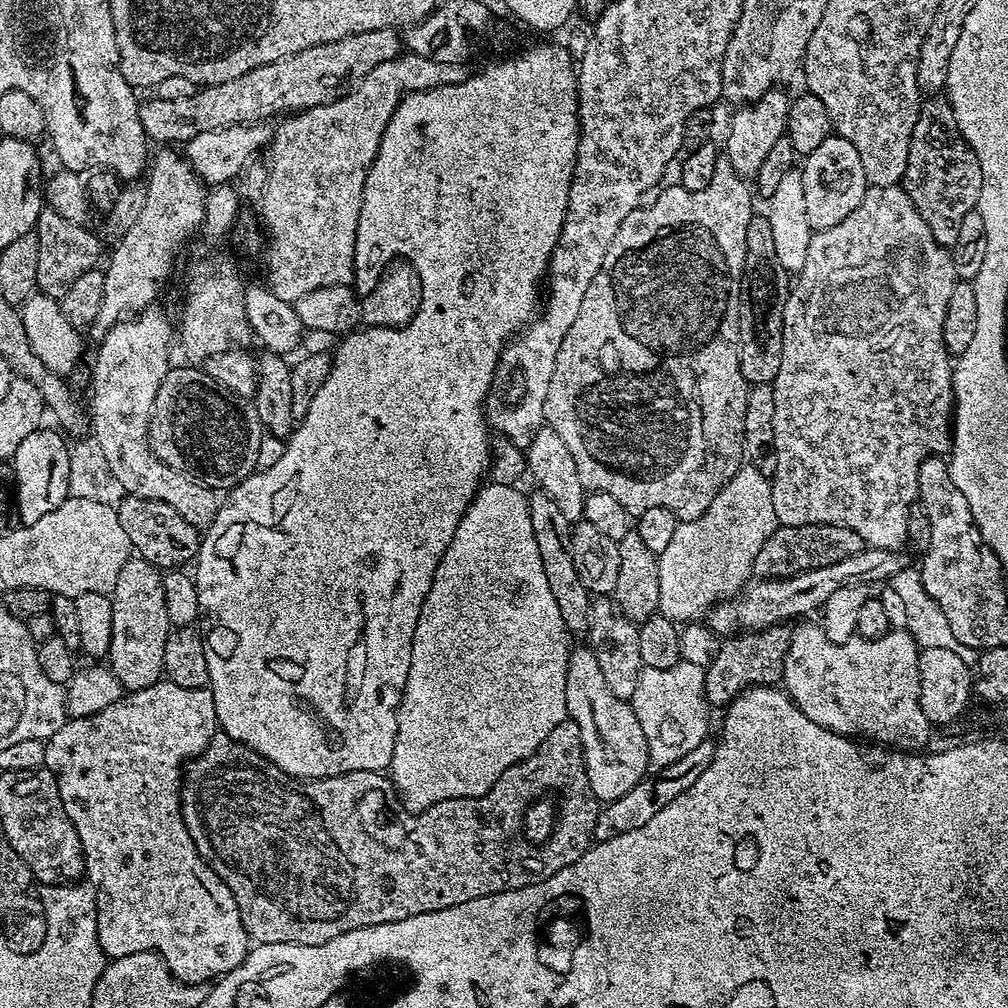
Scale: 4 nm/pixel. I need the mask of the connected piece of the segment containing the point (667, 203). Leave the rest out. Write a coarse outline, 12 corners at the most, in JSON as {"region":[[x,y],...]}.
{"region":[[749,181],[626,214],[544,424],[697,520],[742,467]]}

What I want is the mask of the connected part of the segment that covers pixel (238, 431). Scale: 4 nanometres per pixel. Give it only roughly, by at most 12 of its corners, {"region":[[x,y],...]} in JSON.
{"region":[[169,367],[148,444],[227,490],[257,471],[255,407]]}

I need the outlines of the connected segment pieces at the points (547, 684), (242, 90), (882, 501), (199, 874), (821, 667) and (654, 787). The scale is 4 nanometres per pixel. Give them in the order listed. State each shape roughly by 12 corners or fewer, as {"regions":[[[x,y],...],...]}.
{"regions":[[[485,483],[422,602],[390,779],[486,794],[568,715],[528,496]],[[397,29],[310,46],[190,98],[144,98],[149,141],[342,98],[401,55]],[[900,186],[813,231],[777,525],[901,547],[952,446],[952,253]],[[166,678],[44,741],[105,957],[248,957],[182,769],[211,687]],[[797,623],[783,691],[839,736],[923,749],[906,630],[830,642]],[[715,743],[645,776],[601,807],[597,841],[638,830],[690,790],[710,766]]]}

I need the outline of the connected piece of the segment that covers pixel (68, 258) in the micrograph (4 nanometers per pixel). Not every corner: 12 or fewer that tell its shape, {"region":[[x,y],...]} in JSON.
{"region":[[44,210],[36,287],[64,296],[101,263],[101,237]]}

